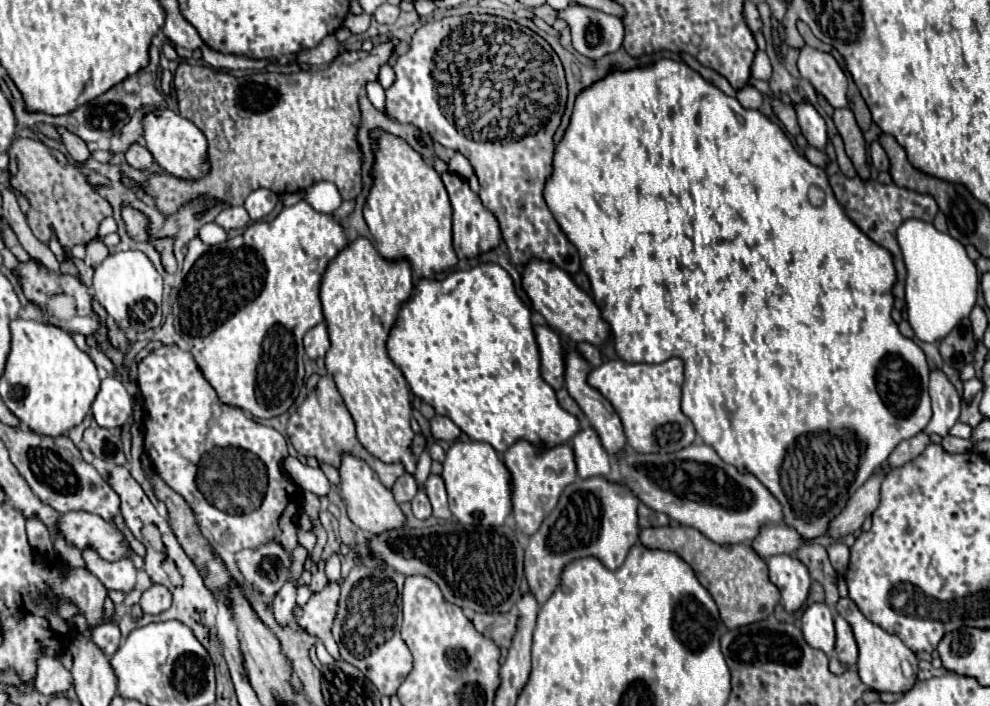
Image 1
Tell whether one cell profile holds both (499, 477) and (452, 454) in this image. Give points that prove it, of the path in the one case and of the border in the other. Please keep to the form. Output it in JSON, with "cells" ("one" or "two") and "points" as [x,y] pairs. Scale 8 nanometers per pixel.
{"cells":"one","points":[[499,480],[470,475]]}

